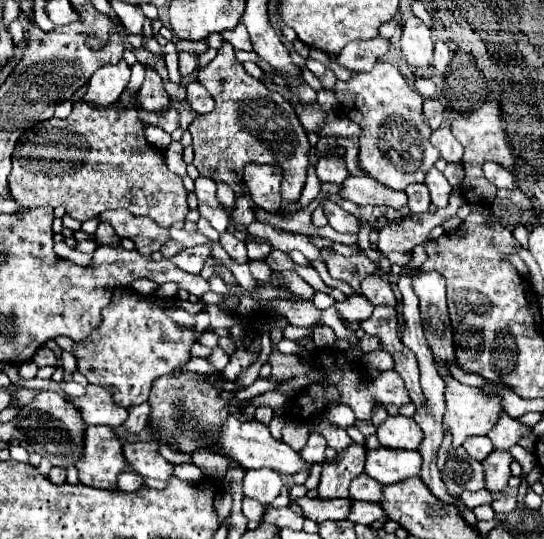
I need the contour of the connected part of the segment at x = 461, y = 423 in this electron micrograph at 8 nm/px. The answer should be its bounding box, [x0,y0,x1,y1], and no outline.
[436,360,502,447]

